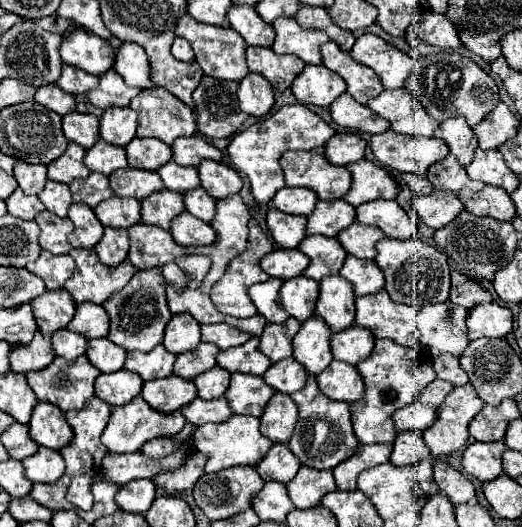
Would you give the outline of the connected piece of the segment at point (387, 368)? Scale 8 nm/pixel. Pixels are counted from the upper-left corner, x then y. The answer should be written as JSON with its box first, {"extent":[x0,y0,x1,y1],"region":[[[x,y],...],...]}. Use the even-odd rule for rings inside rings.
{"extent":[350,340,428,444],"region":[[[376,340],[374,352],[366,362],[356,364],[356,370],[360,372],[364,380],[364,396],[350,404],[352,412],[352,426],[354,434],[360,444],[392,444],[396,438],[396,428],[392,422],[392,414],[398,408],[404,408],[416,400],[418,390],[424,388],[428,382],[424,368],[420,366],[420,354],[418,349],[406,348],[390,340]]]}

